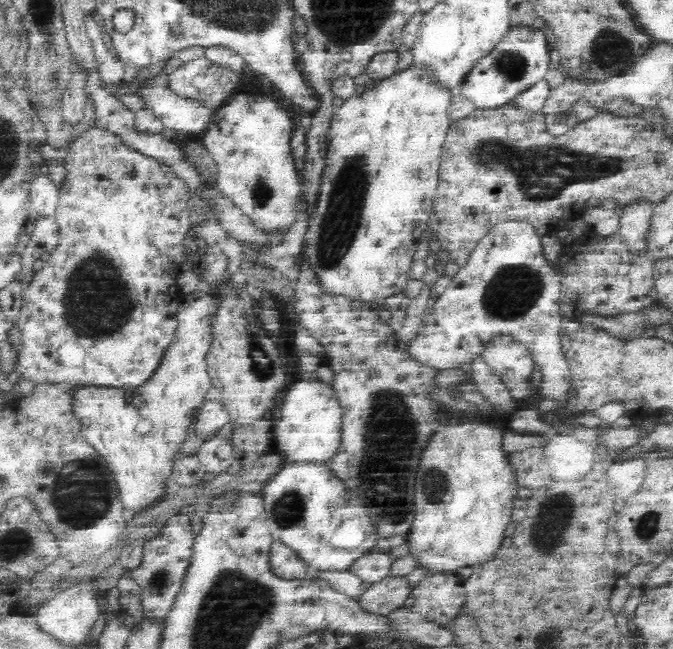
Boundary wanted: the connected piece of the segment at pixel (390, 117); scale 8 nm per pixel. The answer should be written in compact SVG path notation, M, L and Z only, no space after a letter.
M408 63L407 65L402 66L400 69L398 69L392 76L388 77L387 79L382 79L381 81L372 84L367 83L364 89L362 89L359 93L352 95L350 98L347 98L345 101L337 105L336 111L333 113L331 125L329 126L327 134L328 150L325 159L325 168L321 178L320 194L318 194L318 198L316 198L316 202L313 204L312 212L308 214L307 220L304 220L303 222L303 228L300 229L303 237L303 255L301 256L301 262L305 257L305 260L307 260L307 266L309 266L309 269L313 272L313 276L315 276L318 285L320 285L320 291L322 291L322 293L324 293L326 297L343 297L344 299L348 299L348 301L353 301L356 303L364 302L368 305L377 306L380 308L381 302L384 302L389 298L394 298L395 296L405 294L408 279L410 279L410 266L412 262L412 256L416 252L418 239L421 237L422 234L424 234L424 232L432 229L434 217L433 201L436 194L436 186L439 182L439 166L441 164L440 150L442 150L444 138L448 136L448 128L451 124L451 122L448 120L448 116L446 116L446 108L449 105L450 97L450 92L444 89L438 90L438 88L434 86L431 76L429 76L429 74L425 72L425 70L422 70L417 66L414 66L413 64Z

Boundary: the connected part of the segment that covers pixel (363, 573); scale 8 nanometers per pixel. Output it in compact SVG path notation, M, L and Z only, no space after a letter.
M375 549L366 556L358 558L348 570L373 585L387 576L390 577L394 558L393 551Z

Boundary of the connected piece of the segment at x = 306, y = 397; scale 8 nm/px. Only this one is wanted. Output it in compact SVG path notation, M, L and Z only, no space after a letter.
M298 377L291 380L279 400L276 409L276 422L274 424L274 438L278 446L278 454L282 454L284 465L290 465L294 462L307 464L314 462L330 467L332 458L340 452L342 446L342 424L343 410L339 400L335 395L334 389L330 384L322 380L306 379Z

